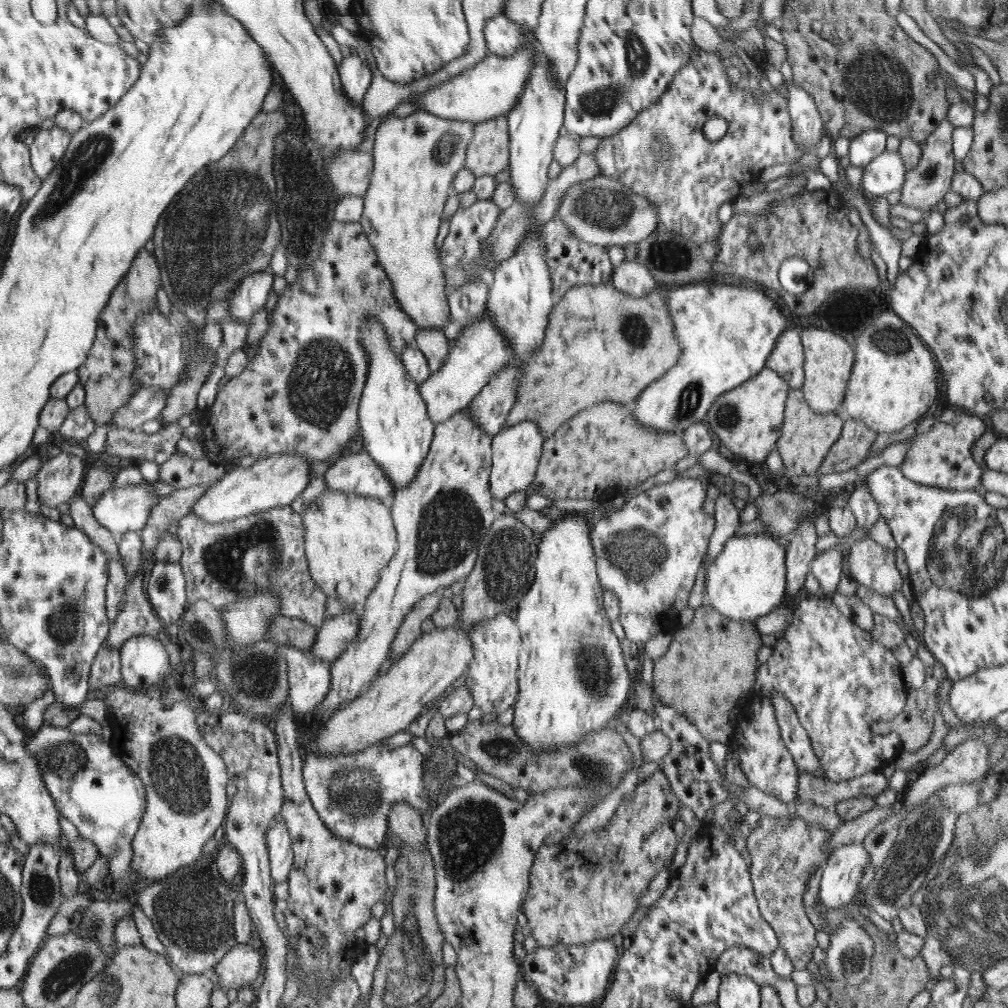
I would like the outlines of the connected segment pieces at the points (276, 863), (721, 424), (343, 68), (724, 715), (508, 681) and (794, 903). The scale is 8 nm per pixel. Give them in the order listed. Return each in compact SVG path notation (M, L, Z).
M278 820L274 828L266 831L271 879L276 883L284 882L290 878L290 868L294 868L294 842L291 840L291 836L288 836L288 831L291 830L282 820Z
M765 366L754 378L720 395L708 411L706 422L720 438L722 449L728 454L740 456L753 467L765 461L777 448L782 434L790 390L782 376Z
M356 51L340 61L339 75L342 77L343 89L348 99L362 104L370 82L372 82L372 68L362 53Z
M703 604L695 610L692 620L686 626L679 626L671 637L664 655L653 663L652 688L664 704L683 714L701 733L703 738L719 743L728 743L732 728L728 724L730 710L736 700L752 688L756 674L756 652L760 648L760 630L752 622L735 621L720 614L710 604Z
M498 614L496 618L480 621L468 629L466 636L470 636L475 645L475 660L471 663L465 684L474 697L475 706L484 713L505 713L515 704L519 692L517 670L522 639L513 614Z
M793 811L788 818L762 814L759 826L750 830L746 847L751 855L752 880L763 917L775 929L779 946L786 950L795 969L802 969L813 959L817 947L816 928L811 925L804 907L804 892L813 874L830 856L826 841L832 832L809 824Z

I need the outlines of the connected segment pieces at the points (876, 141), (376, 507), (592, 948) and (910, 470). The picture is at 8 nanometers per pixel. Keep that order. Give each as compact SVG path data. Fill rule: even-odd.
M870 129L852 138L849 148L849 162L852 166L866 167L874 157L886 150L887 134Z
M324 490L318 499L306 507L302 514L306 532L306 555L310 561L311 575L327 597L333 597L342 603L354 603L358 607L367 602L367 597L379 583L384 567L388 566L399 548L398 534L388 508L386 502L380 499L329 490Z
M612 939L594 940L585 945L562 945L537 947L522 962L526 980L534 984L544 1005L558 1007L592 1007L600 996L606 995L610 974L614 972L618 948Z
M952 407L945 409L930 432L914 434L910 439L906 459L900 466L902 475L923 486L950 489L952 491L970 491L981 487L982 469L971 456L974 441L986 432L986 420L965 410Z

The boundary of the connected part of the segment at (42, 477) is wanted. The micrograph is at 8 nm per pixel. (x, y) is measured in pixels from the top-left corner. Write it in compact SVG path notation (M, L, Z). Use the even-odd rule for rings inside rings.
M60 454L42 464L37 474L38 497L42 504L56 508L62 502L72 499L84 478L84 464L74 458L70 460L67 454Z

